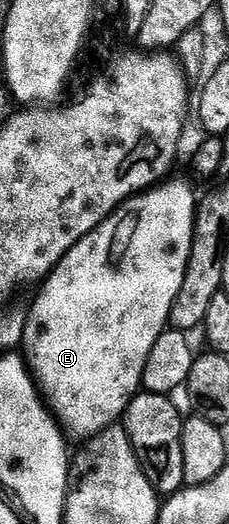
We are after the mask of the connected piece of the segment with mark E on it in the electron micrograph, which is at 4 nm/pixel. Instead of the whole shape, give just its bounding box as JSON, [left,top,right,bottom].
[21,178,200,440]

